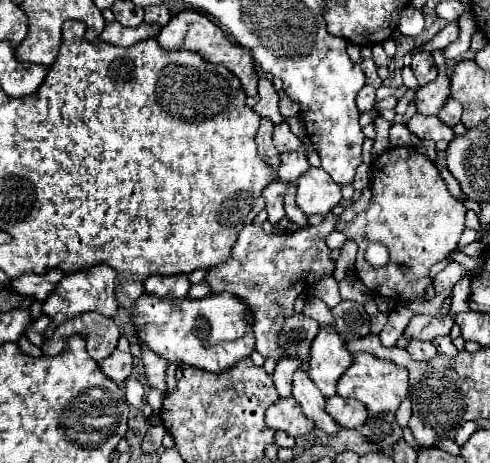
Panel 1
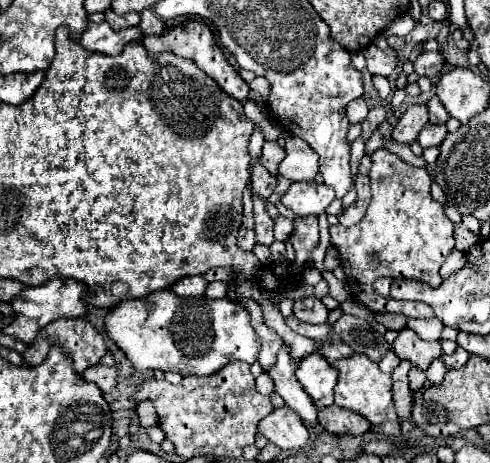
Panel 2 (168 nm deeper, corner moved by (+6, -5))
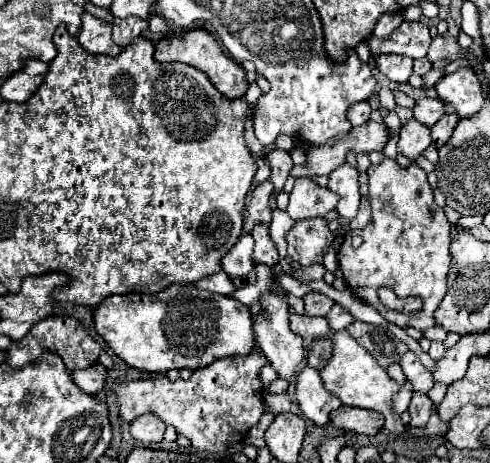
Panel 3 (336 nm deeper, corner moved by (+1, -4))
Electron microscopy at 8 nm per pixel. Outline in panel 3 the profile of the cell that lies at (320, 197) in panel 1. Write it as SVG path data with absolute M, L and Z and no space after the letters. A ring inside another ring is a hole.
M299 178L295 180L295 188L291 190L287 214L293 220L323 218L337 206L337 200L337 194L327 188L319 188L311 178Z

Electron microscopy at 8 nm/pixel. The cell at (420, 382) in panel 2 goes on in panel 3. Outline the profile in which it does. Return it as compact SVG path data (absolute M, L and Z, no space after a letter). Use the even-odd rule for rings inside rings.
M413 394L411 398L411 404L409 404L409 414L411 414L411 422L409 426L415 426L415 428L423 428L427 424L427 420L431 418L431 412L433 412L433 406L431 406L431 400L425 396L425 394Z

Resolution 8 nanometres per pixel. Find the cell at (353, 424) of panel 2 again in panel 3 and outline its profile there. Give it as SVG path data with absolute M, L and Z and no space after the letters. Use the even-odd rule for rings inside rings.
M341 406L339 410L331 412L331 424L335 428L343 428L343 430L351 430L367 436L375 436L381 430L383 422L385 418L379 412L365 410L365 408Z

